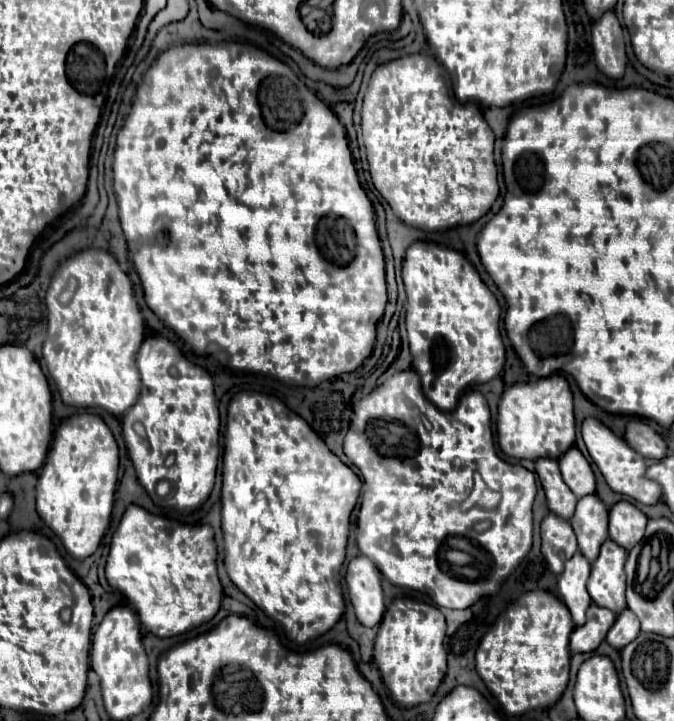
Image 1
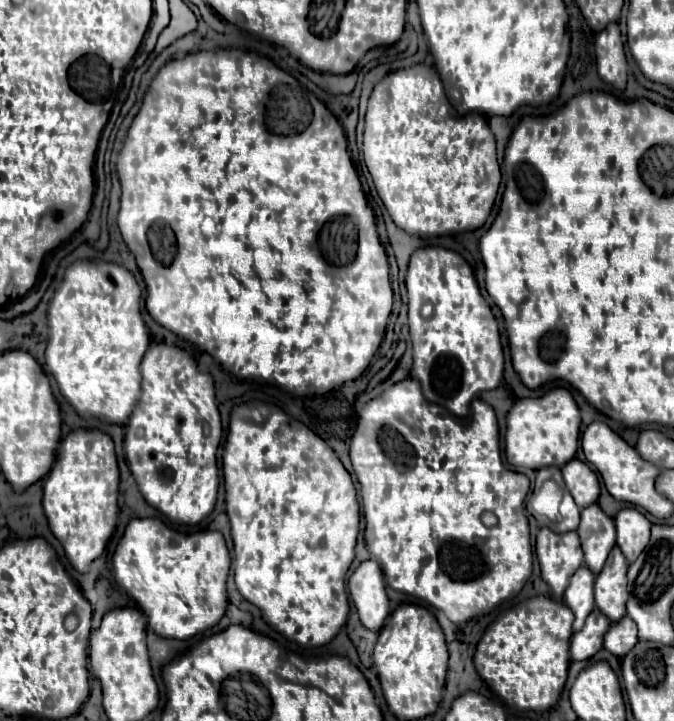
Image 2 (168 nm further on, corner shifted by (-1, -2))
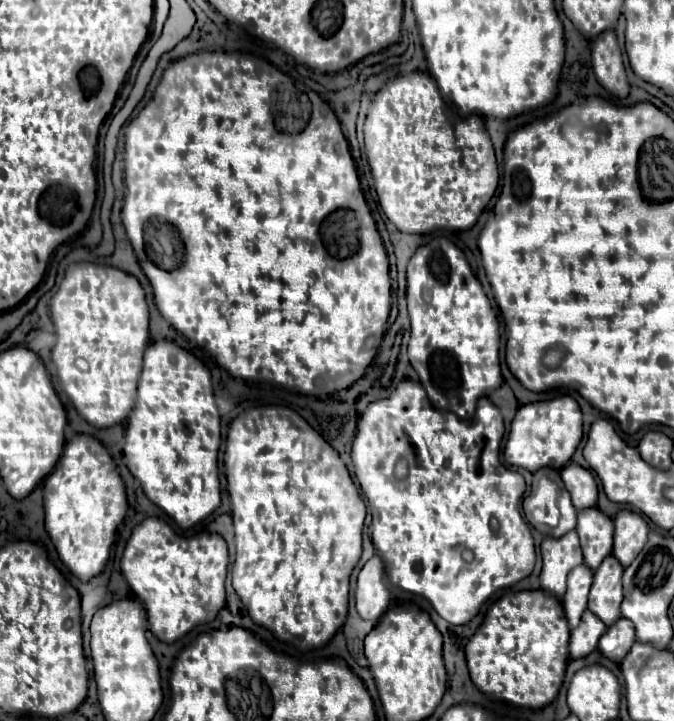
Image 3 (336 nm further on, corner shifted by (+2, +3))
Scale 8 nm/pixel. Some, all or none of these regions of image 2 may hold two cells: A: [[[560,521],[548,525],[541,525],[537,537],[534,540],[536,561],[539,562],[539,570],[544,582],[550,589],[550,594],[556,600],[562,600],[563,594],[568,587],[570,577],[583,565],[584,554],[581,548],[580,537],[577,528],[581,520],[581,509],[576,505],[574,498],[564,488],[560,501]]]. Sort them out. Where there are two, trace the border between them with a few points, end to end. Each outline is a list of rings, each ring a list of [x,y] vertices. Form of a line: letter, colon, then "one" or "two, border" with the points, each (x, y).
A: two, border (548, 525), (558, 533), (576, 531)

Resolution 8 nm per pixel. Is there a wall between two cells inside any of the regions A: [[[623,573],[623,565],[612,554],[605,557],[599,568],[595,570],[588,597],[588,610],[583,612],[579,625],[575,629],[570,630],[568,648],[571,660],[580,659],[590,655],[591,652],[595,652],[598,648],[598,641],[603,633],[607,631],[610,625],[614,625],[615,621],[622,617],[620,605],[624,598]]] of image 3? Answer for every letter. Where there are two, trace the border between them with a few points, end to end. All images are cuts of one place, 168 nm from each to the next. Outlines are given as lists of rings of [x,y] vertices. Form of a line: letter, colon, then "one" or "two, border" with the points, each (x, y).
A: two, border (587, 610), (590, 610), (607, 627)

